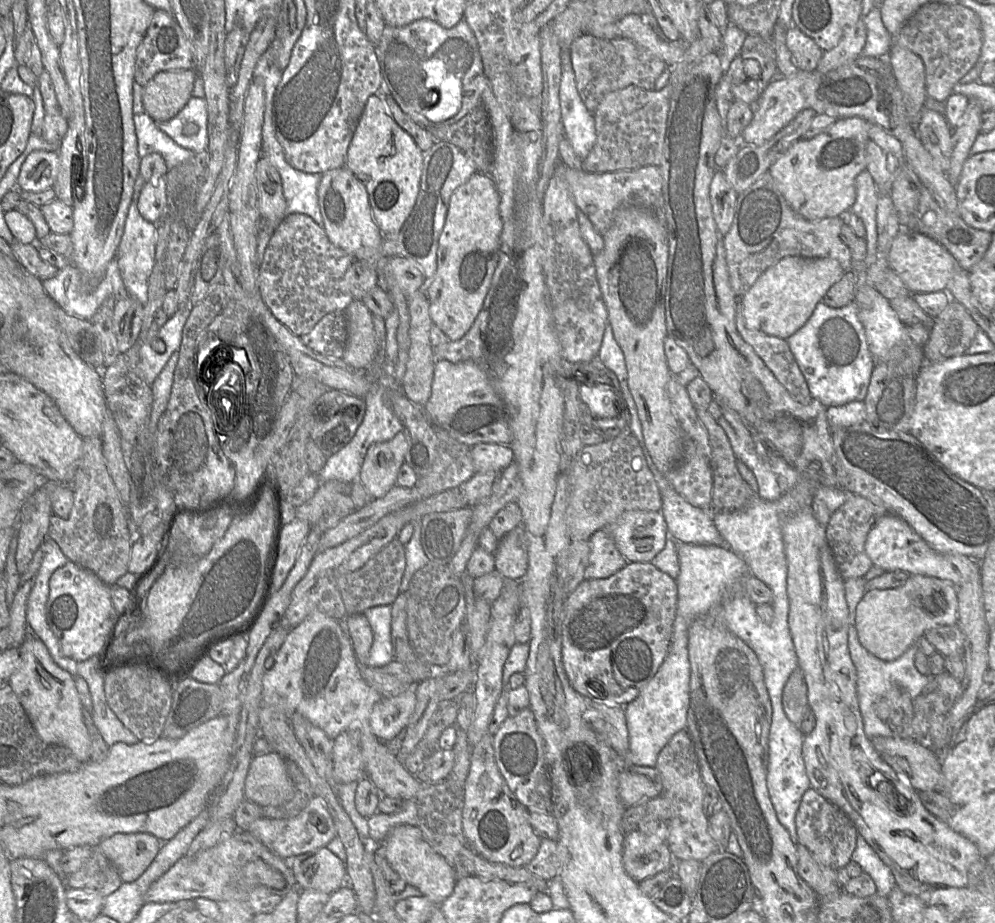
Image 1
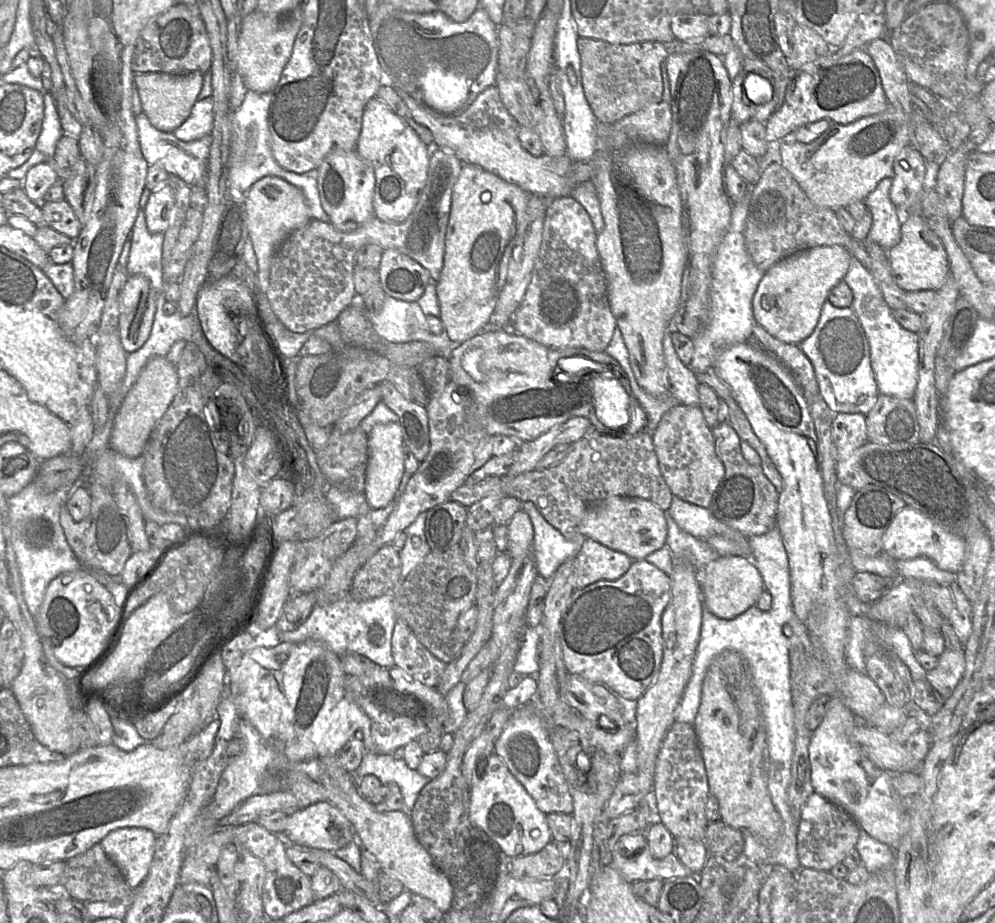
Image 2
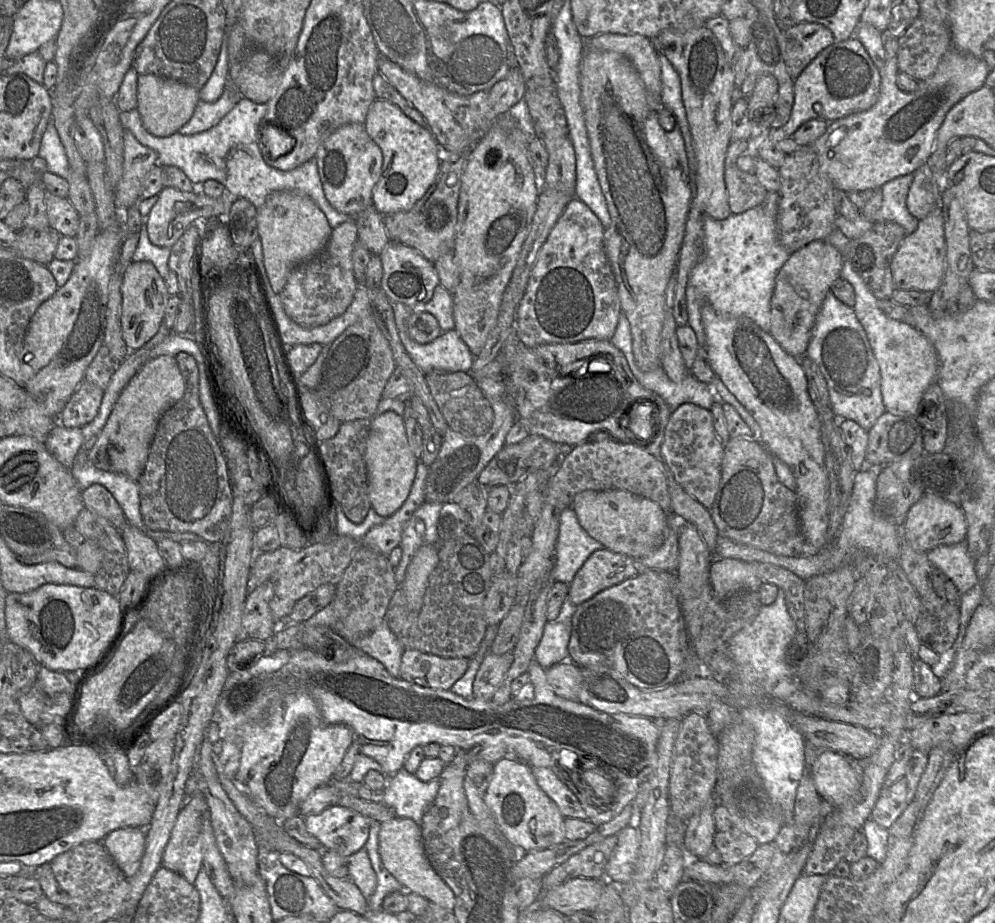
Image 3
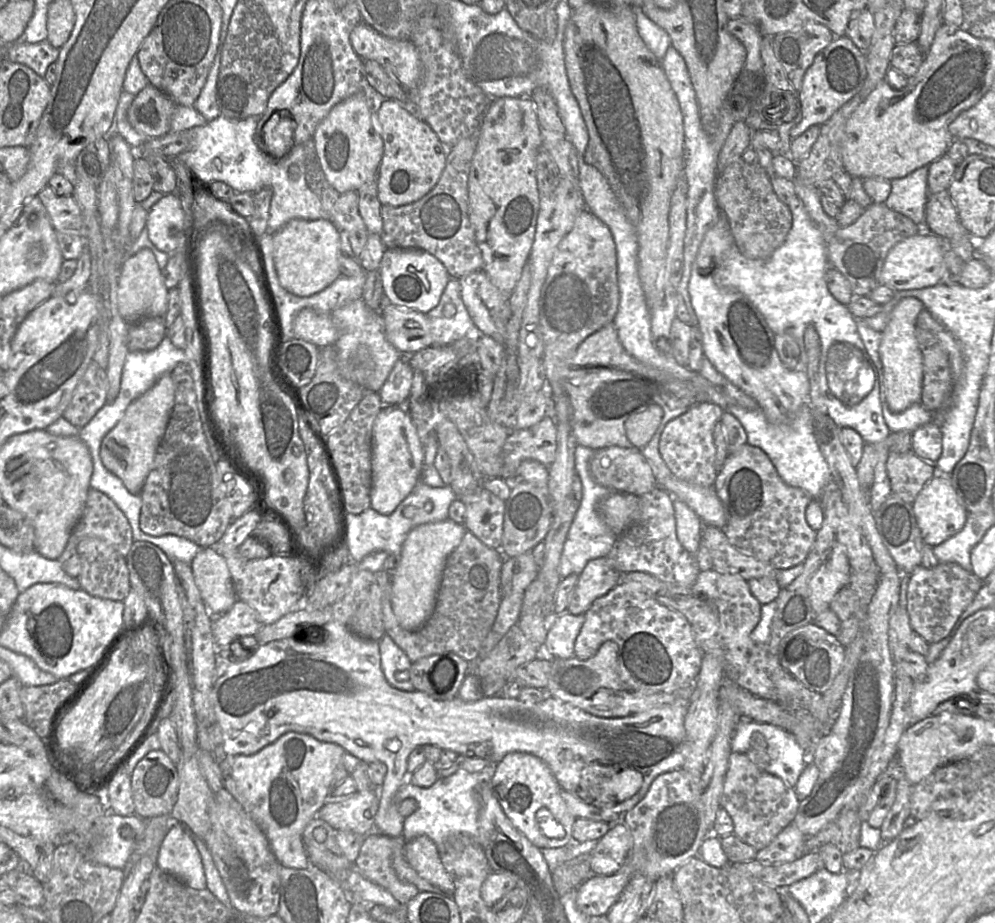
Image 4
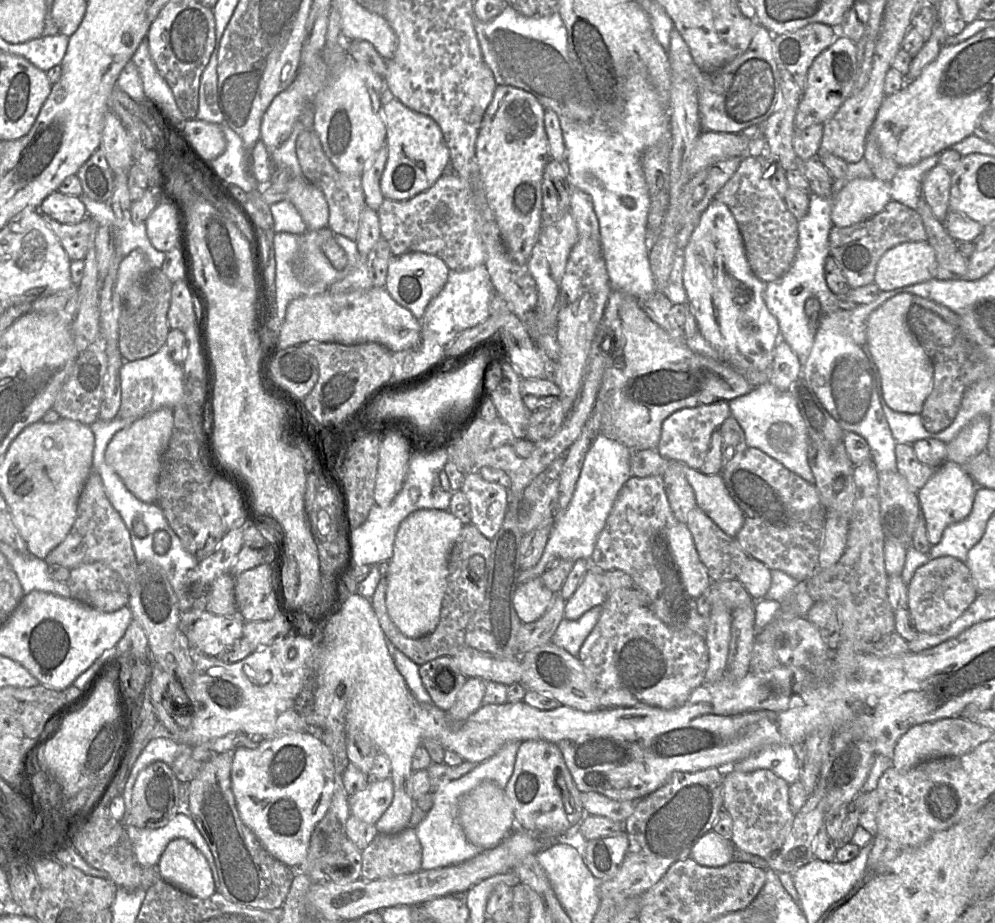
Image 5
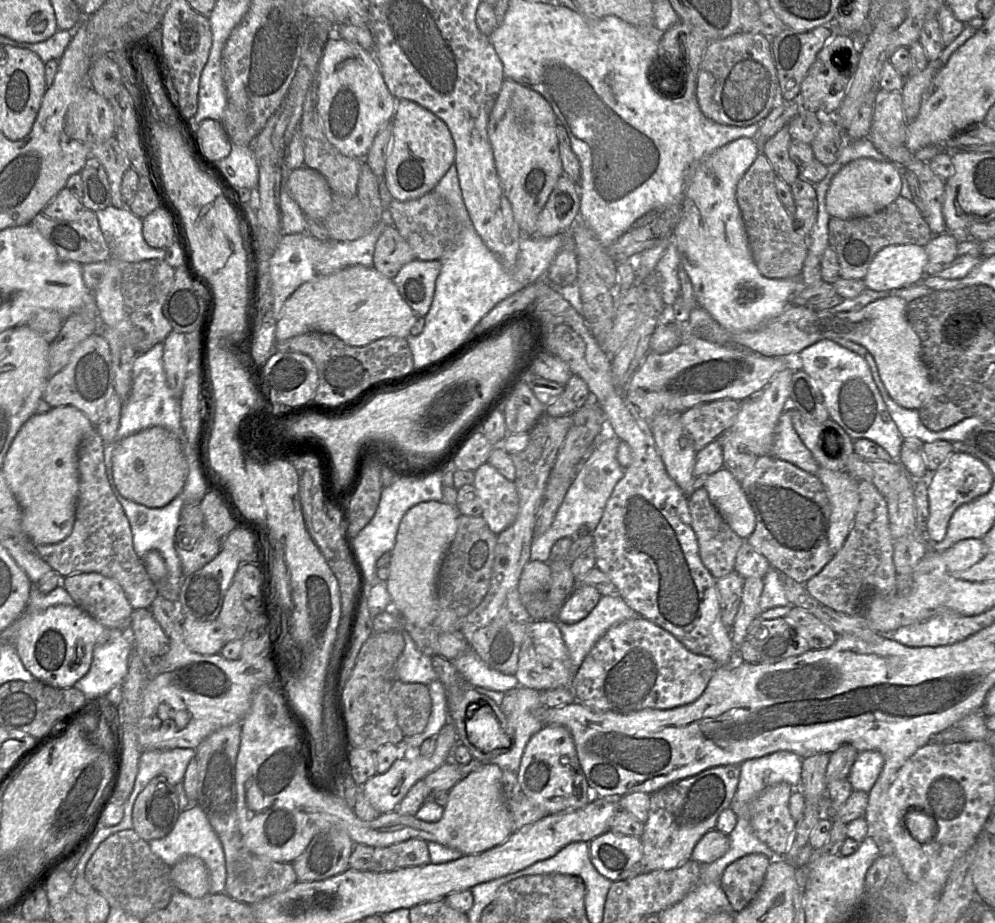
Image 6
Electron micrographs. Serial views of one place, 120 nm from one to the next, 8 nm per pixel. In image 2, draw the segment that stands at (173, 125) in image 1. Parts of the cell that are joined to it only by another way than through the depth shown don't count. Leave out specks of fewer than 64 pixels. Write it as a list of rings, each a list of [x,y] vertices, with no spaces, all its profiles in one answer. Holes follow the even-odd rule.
[[[207,97],[196,101],[189,117],[173,132],[173,135],[183,142],[195,141],[210,134],[213,122],[213,99]]]

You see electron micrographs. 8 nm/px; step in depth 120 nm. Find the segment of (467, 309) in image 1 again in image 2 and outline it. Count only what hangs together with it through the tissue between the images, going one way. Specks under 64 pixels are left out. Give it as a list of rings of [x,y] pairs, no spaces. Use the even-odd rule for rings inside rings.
[[[464,164],[453,189],[450,218],[445,237],[444,263],[436,283],[440,320],[451,341],[461,344],[487,328],[498,293],[505,284],[513,248],[524,235],[529,194],[519,186],[478,166]]]

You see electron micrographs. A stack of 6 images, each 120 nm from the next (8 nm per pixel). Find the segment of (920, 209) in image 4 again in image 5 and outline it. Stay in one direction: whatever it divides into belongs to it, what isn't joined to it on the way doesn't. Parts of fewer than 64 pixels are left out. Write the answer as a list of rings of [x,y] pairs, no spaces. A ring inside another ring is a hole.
[[[939,154],[910,166],[899,166],[891,181],[891,200],[916,210],[922,195],[924,176],[939,162]]]

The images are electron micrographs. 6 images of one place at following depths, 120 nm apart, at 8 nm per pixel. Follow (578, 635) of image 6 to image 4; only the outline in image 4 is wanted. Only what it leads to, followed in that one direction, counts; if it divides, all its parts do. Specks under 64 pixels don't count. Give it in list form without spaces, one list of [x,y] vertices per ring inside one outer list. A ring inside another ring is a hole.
[[[563,613],[554,616],[543,644],[544,656],[569,659],[575,656],[575,642],[584,624],[585,615]]]

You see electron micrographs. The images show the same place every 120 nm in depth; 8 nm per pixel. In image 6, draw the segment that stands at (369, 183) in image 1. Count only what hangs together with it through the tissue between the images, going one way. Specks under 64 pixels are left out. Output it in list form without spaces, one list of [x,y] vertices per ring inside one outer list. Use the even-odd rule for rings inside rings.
[[[397,101],[391,124],[393,136],[384,181],[395,200],[413,200],[433,191],[454,164],[455,144],[447,125],[432,112],[412,101]]]

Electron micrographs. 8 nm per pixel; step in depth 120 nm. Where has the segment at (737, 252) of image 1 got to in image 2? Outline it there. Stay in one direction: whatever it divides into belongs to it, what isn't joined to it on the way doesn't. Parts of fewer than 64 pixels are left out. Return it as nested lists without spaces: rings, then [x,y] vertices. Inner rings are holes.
[[[771,164],[762,170],[753,186],[730,165],[724,168],[723,175],[731,208],[750,192],[743,234],[747,252],[759,269],[766,271],[784,258],[817,246],[840,245],[848,249],[851,236],[841,227],[836,211],[813,204],[781,164]]]

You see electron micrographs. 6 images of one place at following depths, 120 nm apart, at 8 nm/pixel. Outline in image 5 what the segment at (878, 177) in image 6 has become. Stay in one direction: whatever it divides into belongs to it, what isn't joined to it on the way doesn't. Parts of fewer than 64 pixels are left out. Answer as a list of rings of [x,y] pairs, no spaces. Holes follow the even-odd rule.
[[[873,176],[848,182],[834,199],[833,225],[852,226],[879,213],[891,201],[890,189],[891,182]]]

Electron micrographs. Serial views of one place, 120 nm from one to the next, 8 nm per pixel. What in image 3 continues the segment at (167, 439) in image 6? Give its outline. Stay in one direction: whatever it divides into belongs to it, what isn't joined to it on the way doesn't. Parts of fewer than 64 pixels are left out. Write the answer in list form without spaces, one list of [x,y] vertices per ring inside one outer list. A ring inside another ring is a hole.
[[[160,355],[147,360],[122,390],[97,438],[83,441],[81,450],[87,451],[89,461],[96,468],[121,473],[138,481],[159,419],[182,398],[184,390],[184,380],[174,356]]]

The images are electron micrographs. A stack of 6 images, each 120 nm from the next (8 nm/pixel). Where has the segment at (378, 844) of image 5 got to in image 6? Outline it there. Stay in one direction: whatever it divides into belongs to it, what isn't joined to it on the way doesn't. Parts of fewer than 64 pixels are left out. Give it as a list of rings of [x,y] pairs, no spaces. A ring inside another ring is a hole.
[[[419,838],[386,846],[374,847],[369,871],[388,872],[430,863],[427,841]]]

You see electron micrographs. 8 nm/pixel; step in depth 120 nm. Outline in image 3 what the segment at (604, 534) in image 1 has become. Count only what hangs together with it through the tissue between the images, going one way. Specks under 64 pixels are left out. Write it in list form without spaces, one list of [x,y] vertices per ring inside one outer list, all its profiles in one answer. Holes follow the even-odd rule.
[[[603,547],[593,552],[577,571],[569,586],[568,599],[575,606],[578,606],[602,590],[634,577],[645,569],[649,568],[643,568],[634,558]]]

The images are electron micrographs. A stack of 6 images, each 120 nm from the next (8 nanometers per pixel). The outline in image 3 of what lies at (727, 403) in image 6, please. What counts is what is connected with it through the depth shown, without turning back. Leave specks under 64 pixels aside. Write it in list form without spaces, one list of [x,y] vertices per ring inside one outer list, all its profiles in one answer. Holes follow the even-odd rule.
[[[683,403],[674,409],[665,427],[661,454],[675,481],[686,493],[710,509],[721,481],[724,445],[717,437],[710,409]]]

